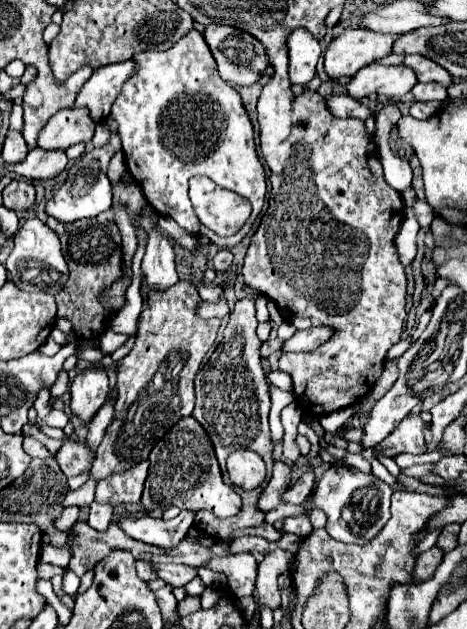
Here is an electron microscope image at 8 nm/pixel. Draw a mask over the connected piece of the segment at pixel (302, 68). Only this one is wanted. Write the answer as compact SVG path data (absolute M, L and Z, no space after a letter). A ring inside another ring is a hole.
M292 30L288 36L288 58L290 58L290 82L308 84L316 74L316 62L322 54L320 42L306 30Z

